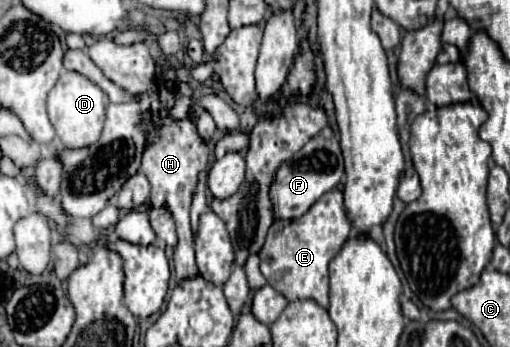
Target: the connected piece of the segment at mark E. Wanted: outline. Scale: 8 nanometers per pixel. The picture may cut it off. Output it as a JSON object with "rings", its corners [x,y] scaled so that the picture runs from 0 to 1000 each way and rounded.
{"rings":[[[649,548],[641,559],[633,559],[602,617],[594,617],[582,634],[539,634],[524,669],[524,692],[508,726],[512,738],[512,784],[520,795],[520,807],[539,824],[539,836],[547,836],[563,865],[590,865],[590,859],[610,859],[618,870],[625,870],[625,882],[645,882],[645,784],[641,767],[649,755],[649,744],[669,720],[673,697],[684,686],[688,674],[688,640],[684,622],[676,611],[676,588],[673,588],[673,553],[669,548]]]}

